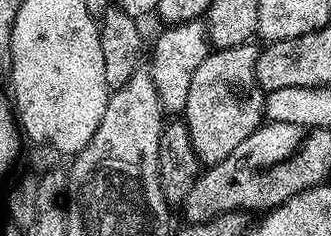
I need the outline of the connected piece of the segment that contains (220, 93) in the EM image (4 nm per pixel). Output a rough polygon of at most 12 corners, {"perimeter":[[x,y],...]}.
{"perimeter":[[260,49],[209,52],[182,120],[201,166],[265,118]]}

